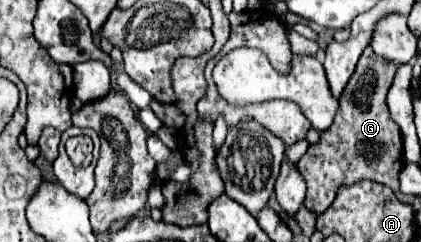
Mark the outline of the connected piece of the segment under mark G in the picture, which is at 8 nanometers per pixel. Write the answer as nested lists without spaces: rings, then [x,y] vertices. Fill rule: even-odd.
[[[369,46],[369,50],[361,54],[357,70],[339,98],[335,122],[321,134],[317,144],[307,148],[305,156],[297,162],[297,170],[307,184],[305,208],[315,216],[323,214],[331,206],[339,186],[343,184],[373,180],[389,186],[393,192],[399,192],[399,174],[403,170],[403,162],[399,162],[403,160],[403,136],[399,126],[391,120],[385,102],[395,72],[397,64],[377,58]]]

